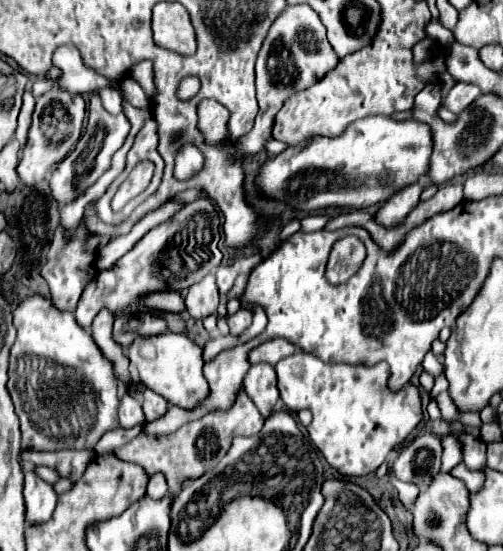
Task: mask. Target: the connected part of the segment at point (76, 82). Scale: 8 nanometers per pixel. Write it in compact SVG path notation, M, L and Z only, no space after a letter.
M63 44L61 48L57 48L57 52L53 54L53 66L61 70L61 76L57 80L35 82L31 86L35 98L51 88L61 88L73 94L83 94L83 92L97 92L99 88L109 86L107 78L85 68L85 62L81 60L81 54L77 52L77 48L73 48L73 44Z

